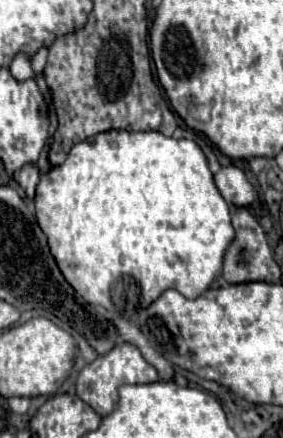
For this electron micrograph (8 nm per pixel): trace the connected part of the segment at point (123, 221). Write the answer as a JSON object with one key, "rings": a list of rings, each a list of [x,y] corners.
{"rings":[[[105,131],[99,133],[91,141],[83,141],[71,147],[67,159],[63,165],[53,167],[49,173],[41,175],[41,181],[37,185],[37,197],[35,197],[35,213],[37,213],[37,223],[41,225],[41,231],[49,239],[49,249],[51,255],[55,257],[63,277],[69,281],[69,285],[85,297],[91,305],[101,305],[107,311],[121,313],[123,317],[135,317],[139,309],[145,309],[151,305],[165,289],[177,289],[181,295],[193,299],[199,297],[203,291],[209,289],[209,285],[215,281],[217,273],[221,271],[225,249],[235,237],[233,225],[231,225],[231,215],[229,215],[229,205],[217,191],[213,183],[213,173],[207,167],[207,159],[199,145],[189,139],[173,139],[165,137],[157,131],[143,131],[143,133],[129,133],[129,131]]]}

